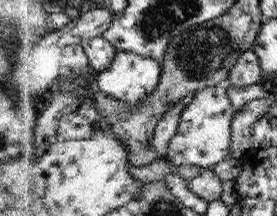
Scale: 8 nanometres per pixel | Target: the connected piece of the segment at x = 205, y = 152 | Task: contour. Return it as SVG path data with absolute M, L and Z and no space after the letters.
M216 86L197 92L194 96L194 103L188 105L188 109L184 111L183 123L170 144L170 153L167 155L170 164L174 166L188 164L208 169L211 165L223 163L226 157L230 155L230 149L232 149L232 128L236 112L237 109L229 96L228 88Z

